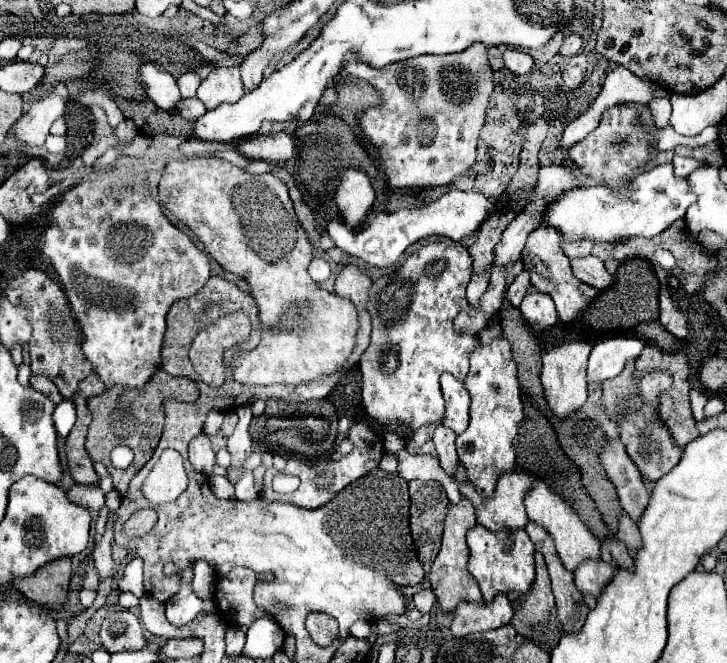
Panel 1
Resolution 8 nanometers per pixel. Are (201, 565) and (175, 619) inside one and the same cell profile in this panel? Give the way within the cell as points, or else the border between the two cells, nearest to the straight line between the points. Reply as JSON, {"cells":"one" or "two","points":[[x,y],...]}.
{"cells":"two","points":[[192,565],[194,570],[194,578],[192,581],[193,590],[197,593],[197,596],[199,597],[213,598]]}

